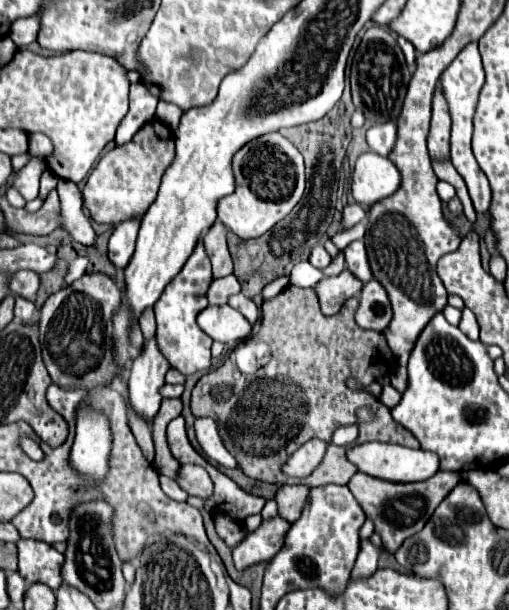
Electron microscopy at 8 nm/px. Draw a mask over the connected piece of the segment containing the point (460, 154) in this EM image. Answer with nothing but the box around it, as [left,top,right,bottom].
[442,44,490,214]

